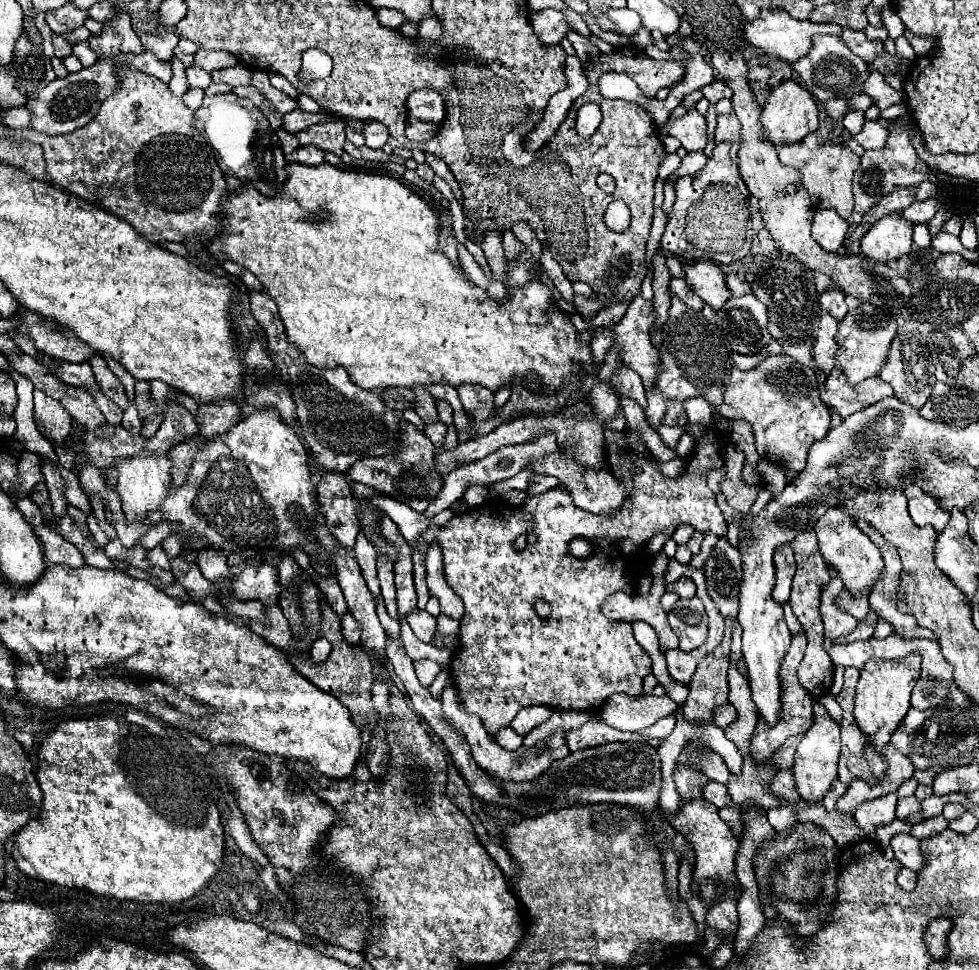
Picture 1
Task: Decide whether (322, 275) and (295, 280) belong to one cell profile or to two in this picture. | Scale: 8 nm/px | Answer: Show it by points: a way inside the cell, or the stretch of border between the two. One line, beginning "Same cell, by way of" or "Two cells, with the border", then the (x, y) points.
Same cell, by way of (310, 283)

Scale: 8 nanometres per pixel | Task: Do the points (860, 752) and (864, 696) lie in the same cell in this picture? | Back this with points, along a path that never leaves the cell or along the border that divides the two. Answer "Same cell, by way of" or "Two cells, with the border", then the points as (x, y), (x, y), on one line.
Two cells, with the border (860, 670), (860, 677), (855, 689), (853, 713), (859, 729), (868, 737), (875, 751), (880, 753)

